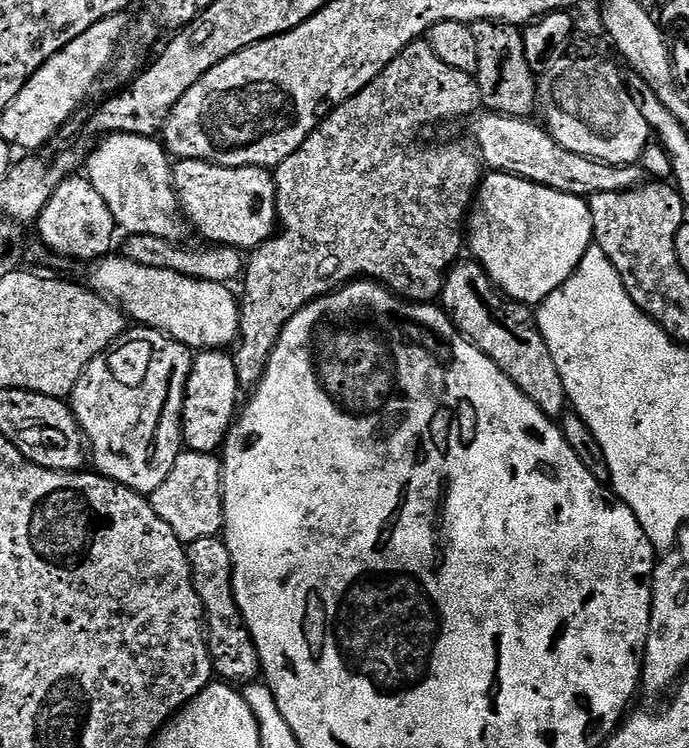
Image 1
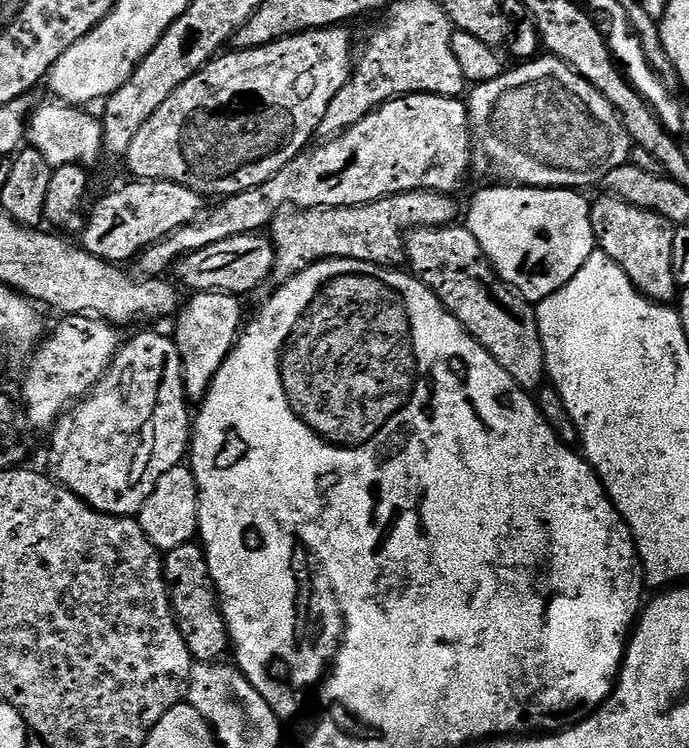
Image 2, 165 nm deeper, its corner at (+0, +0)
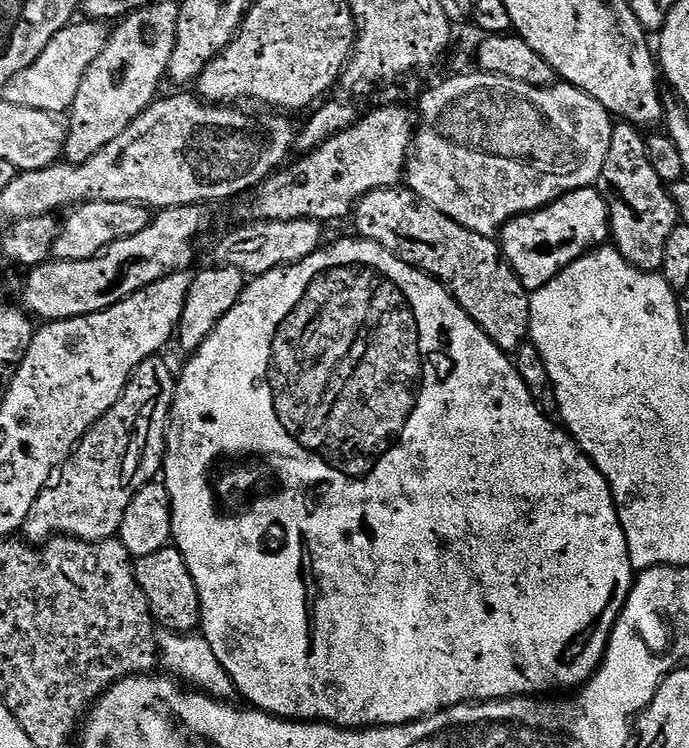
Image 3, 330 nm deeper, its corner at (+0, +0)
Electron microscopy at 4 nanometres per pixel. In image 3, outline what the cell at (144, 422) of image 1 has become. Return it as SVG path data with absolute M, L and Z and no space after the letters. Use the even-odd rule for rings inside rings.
M157 354L146 358L136 367L122 398L118 398L116 405L82 437L80 445L60 465L42 494L38 494L22 529L29 541L47 542L61 534L81 540L110 540L119 533L134 494L138 494L138 490L153 483L161 475L164 453L168 451L172 404L176 401L178 376L175 371L172 373L171 366L164 358Z

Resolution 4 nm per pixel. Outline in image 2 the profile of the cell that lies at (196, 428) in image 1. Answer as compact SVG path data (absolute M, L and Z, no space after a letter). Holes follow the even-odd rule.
M198 292L189 297L175 321L174 339L182 362L184 394L189 401L200 402L210 390L218 370L222 370L225 358L236 347L242 332L240 319L244 308L240 305L241 297L230 292Z

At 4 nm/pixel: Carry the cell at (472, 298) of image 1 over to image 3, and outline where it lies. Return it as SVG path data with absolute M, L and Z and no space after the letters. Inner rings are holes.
M407 186L379 188L366 194L356 202L355 216L356 228L360 231L357 233L363 239L381 244L399 260L405 260L410 267L419 268L426 275L435 276L437 280L450 286L452 295L467 310L472 321L480 325L502 351L515 353L516 349L529 339L532 326L532 297L529 289L525 288L524 281L504 259L501 245L493 237L483 236L454 222L454 218L442 214L442 210L438 210L433 204L427 204L426 201L419 199Z

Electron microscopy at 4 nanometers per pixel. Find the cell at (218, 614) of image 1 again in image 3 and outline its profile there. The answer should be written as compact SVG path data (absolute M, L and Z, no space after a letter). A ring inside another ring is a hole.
M169 546L149 556L139 557L134 567L138 582L146 594L148 604L152 607L153 615L167 631L192 634L201 627L198 586L179 548Z

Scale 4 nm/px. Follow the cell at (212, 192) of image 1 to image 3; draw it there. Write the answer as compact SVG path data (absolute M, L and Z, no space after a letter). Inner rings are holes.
M89 200L73 207L68 217L63 217L60 233L52 247L53 257L57 260L85 260L94 258L114 242L122 238L130 238L138 234L138 230L146 230L154 215L147 204L134 202L106 202L105 200Z

